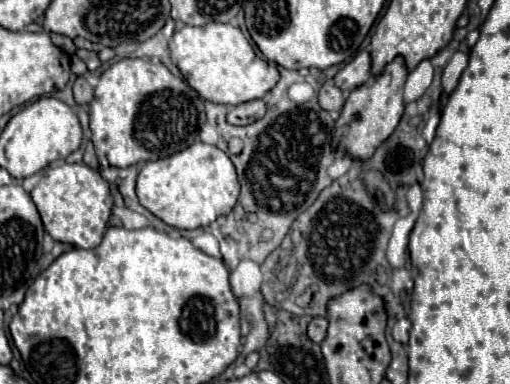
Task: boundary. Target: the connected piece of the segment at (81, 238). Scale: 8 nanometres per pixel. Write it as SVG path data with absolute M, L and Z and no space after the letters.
M83 162L59 163L61 167L49 167L41 181L31 191L31 197L39 209L43 225L47 233L61 243L69 243L81 249L95 249L105 231L107 221L113 209L113 197L109 191L109 183L99 175L99 171L91 169Z

